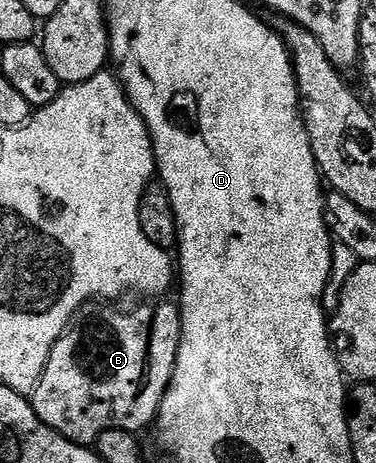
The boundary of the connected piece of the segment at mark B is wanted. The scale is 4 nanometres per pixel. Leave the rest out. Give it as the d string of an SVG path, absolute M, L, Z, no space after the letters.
M91 301L78 312L76 318L67 327L66 332L56 341L52 353L48 357L48 365L40 377L40 381L34 386L32 392L32 402L34 412L48 425L53 431L58 431L65 439L70 439L73 443L83 445L97 444L98 438L106 431L128 431L131 433L142 433L146 426L153 424L158 417L166 390L170 387L172 373L176 369L178 360L178 350L182 341L182 313L177 302L162 303L166 301L154 301L151 307L138 307L135 311L121 311L118 305L111 305L106 301Z

